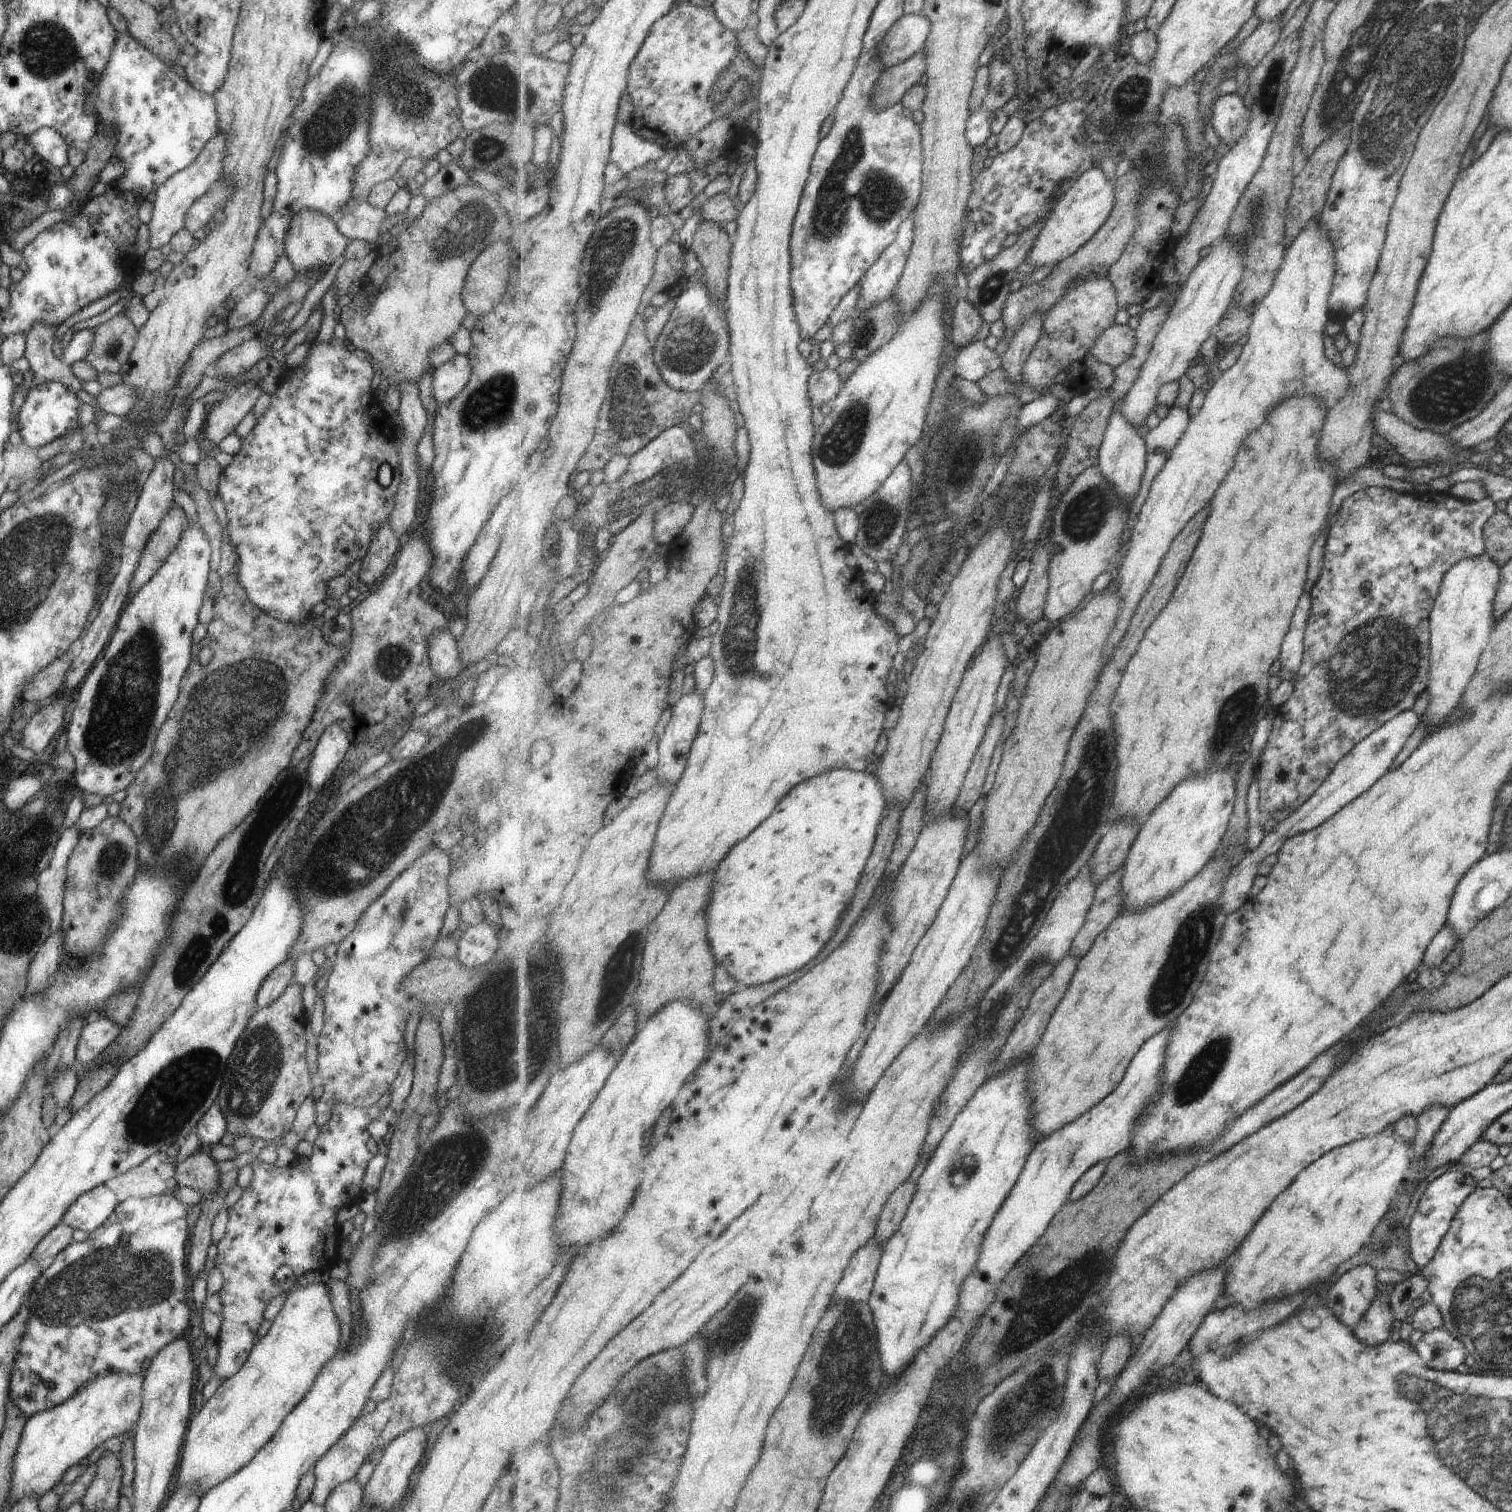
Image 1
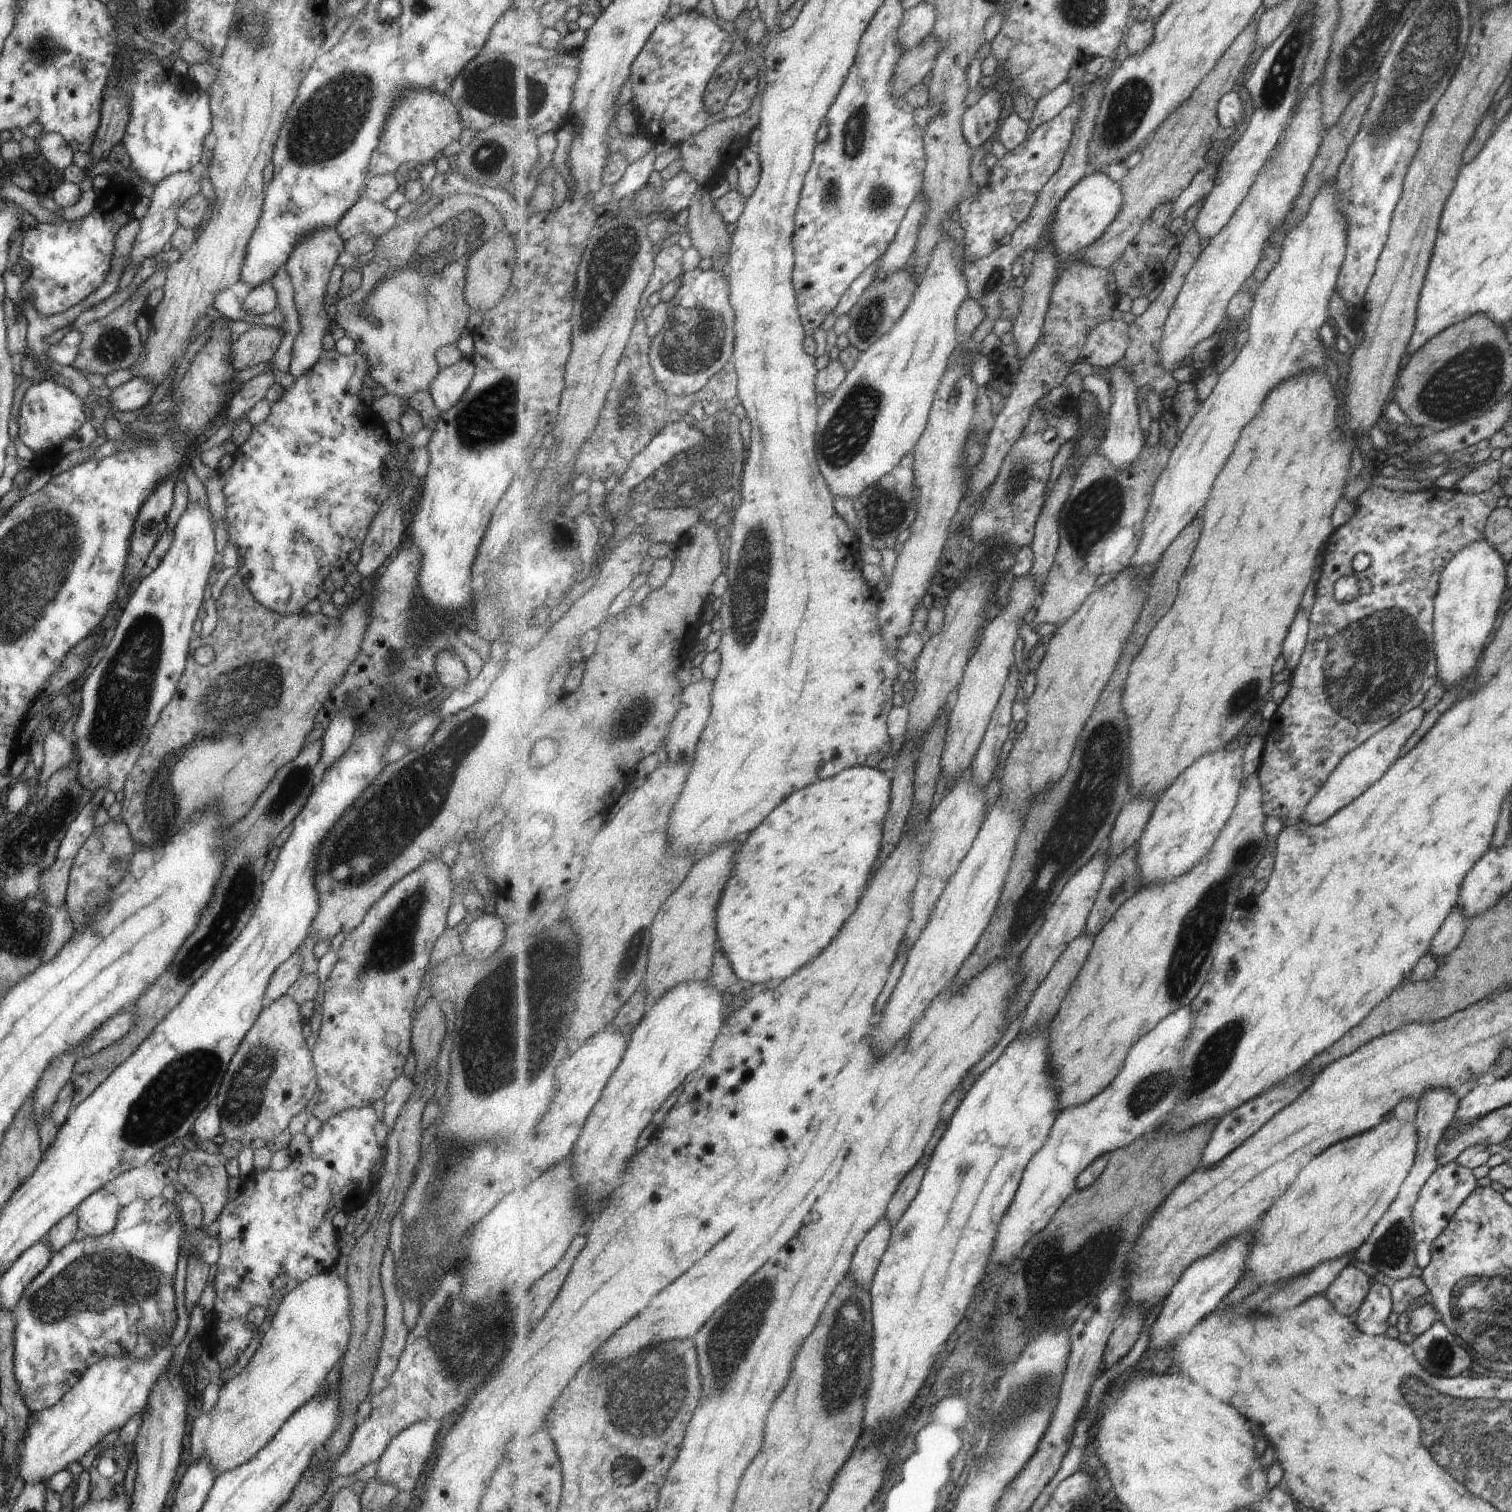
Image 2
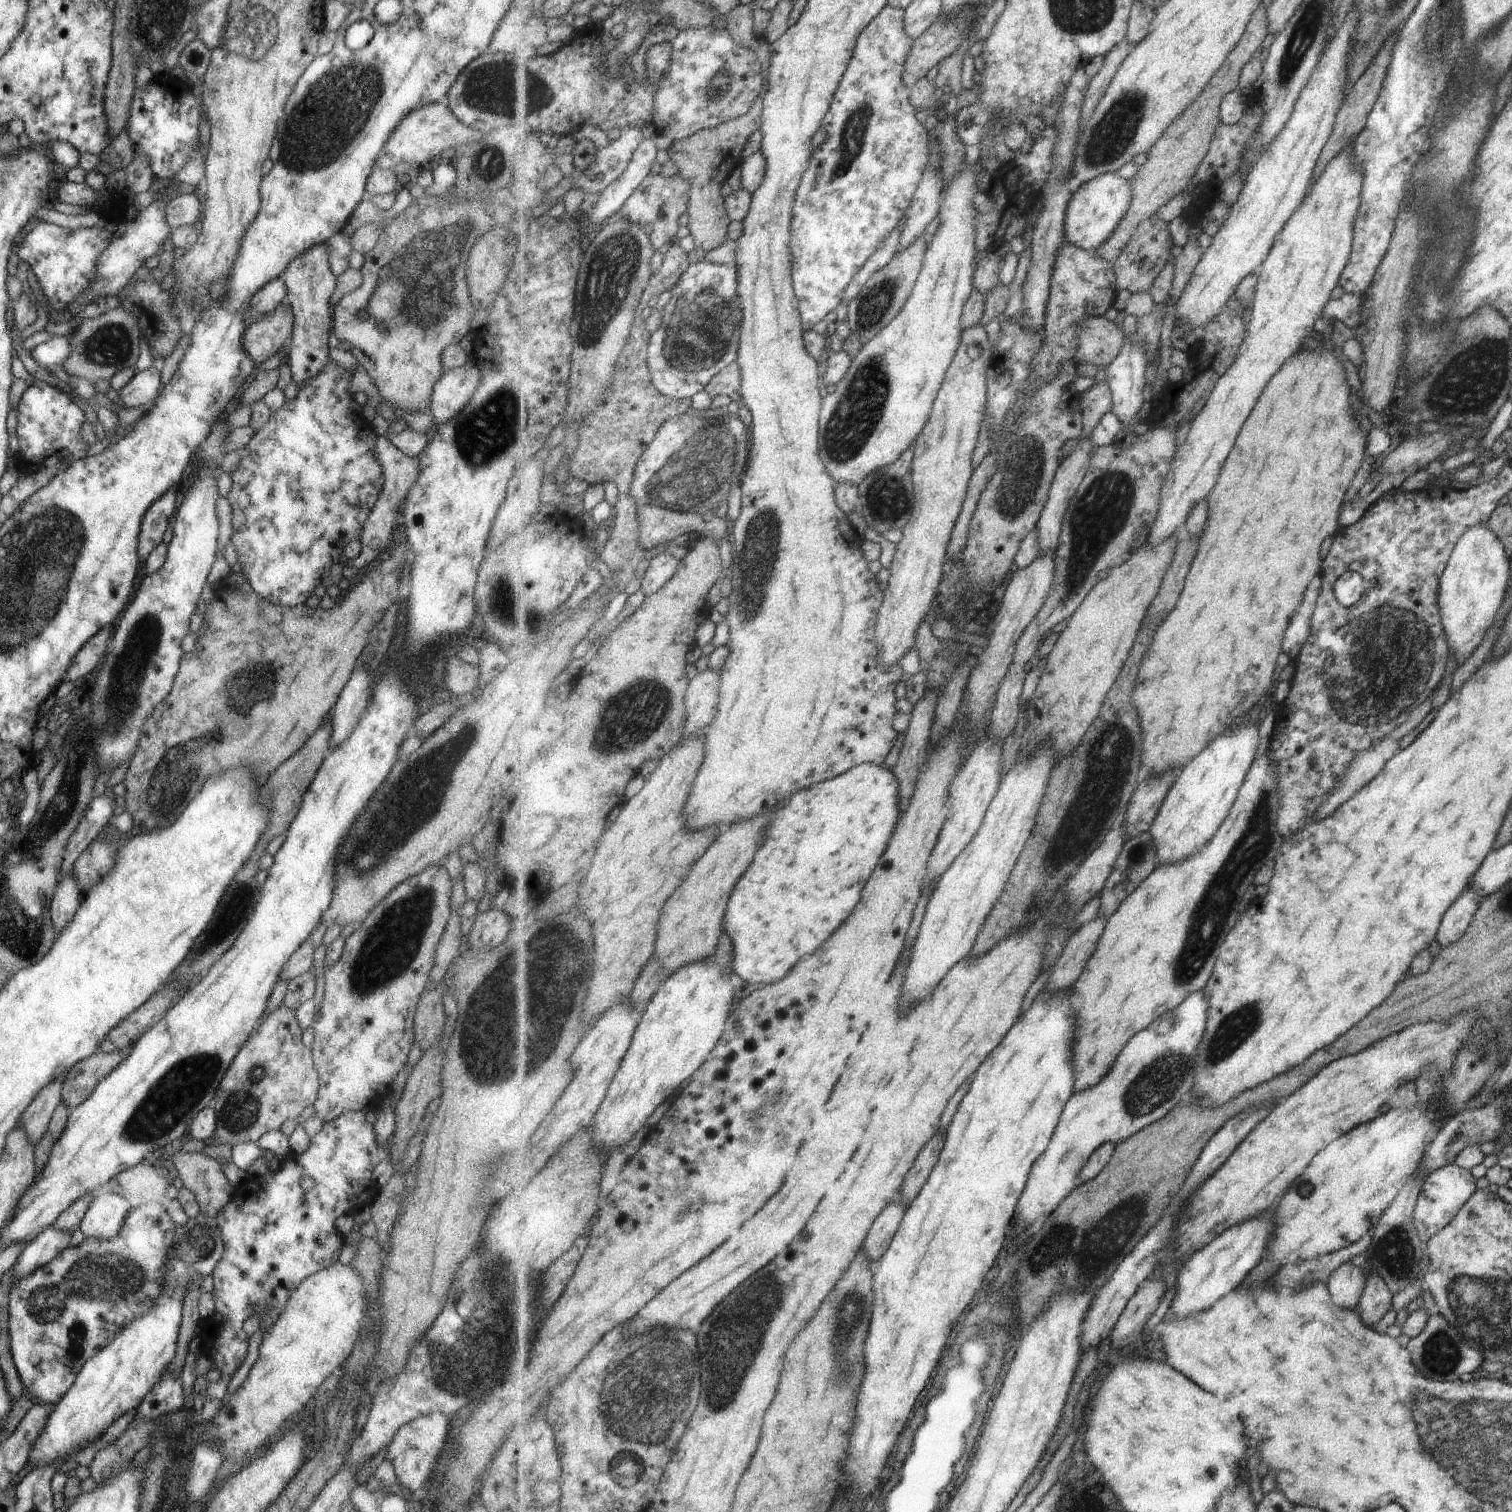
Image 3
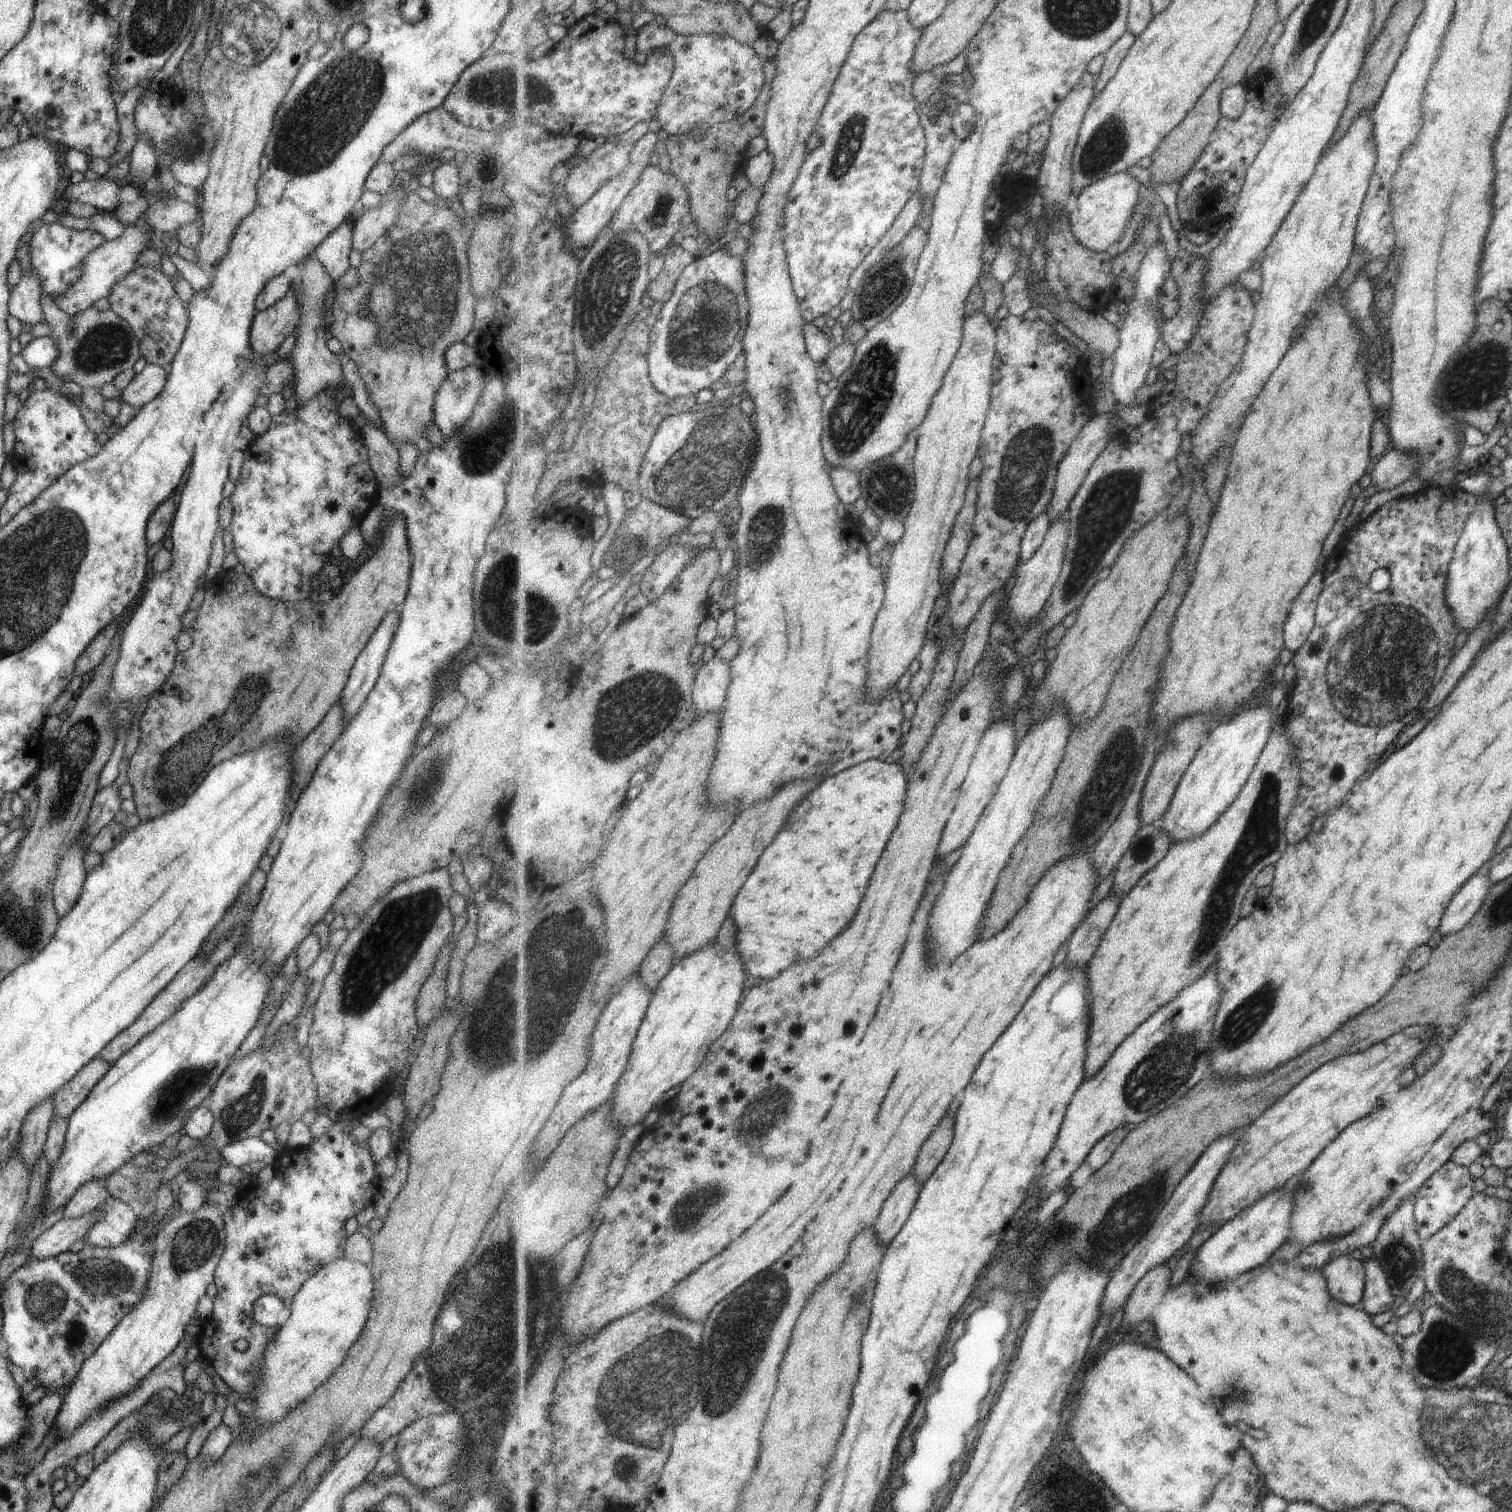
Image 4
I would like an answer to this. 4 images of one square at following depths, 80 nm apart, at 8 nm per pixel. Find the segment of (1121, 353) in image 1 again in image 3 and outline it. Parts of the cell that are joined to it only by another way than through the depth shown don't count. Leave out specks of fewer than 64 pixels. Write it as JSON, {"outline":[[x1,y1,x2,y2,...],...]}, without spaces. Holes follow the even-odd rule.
{"outline":[[1087,316,1079,329,1079,350,1074,361,1079,365,1111,365,1123,349,1125,333,1122,325,1103,316]]}

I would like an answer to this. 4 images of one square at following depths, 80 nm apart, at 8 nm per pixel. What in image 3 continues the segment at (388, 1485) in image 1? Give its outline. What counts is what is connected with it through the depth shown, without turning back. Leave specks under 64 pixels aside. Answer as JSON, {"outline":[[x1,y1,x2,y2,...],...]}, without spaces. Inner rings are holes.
{"outline":[[439,1413,415,1417,402,1424,388,1444,384,1460,391,1463,397,1482,408,1488,409,1492,417,1490,429,1479,431,1467,445,1440,449,1421,446,1415]]}

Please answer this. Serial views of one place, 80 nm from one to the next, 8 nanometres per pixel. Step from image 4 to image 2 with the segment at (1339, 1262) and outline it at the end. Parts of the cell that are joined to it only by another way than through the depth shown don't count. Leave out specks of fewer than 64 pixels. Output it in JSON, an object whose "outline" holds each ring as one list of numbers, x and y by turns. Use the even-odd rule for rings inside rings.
{"outline":[[1347,1265,1322,1292,1335,1310,1344,1317,1353,1316,1367,1297,1369,1280,1361,1270]]}

